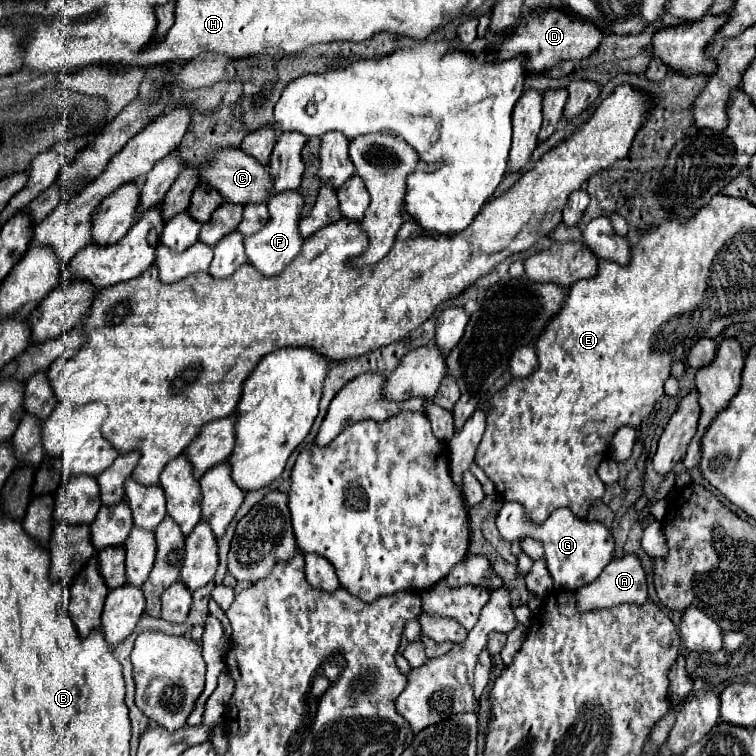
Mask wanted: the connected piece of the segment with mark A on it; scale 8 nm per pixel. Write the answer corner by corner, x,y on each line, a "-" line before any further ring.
636,554
614,558
608,568
584,588
576,590
580,608
610,608
624,602
644,604
648,600
646,570

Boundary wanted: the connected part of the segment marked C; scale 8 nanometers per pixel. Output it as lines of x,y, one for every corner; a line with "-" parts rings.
222,150
210,166
200,168
200,182
210,184
218,192
222,192
222,196
226,200
232,200
236,204
268,202
272,198
272,186
274,186
270,168
262,166
254,156
250,156
242,150

